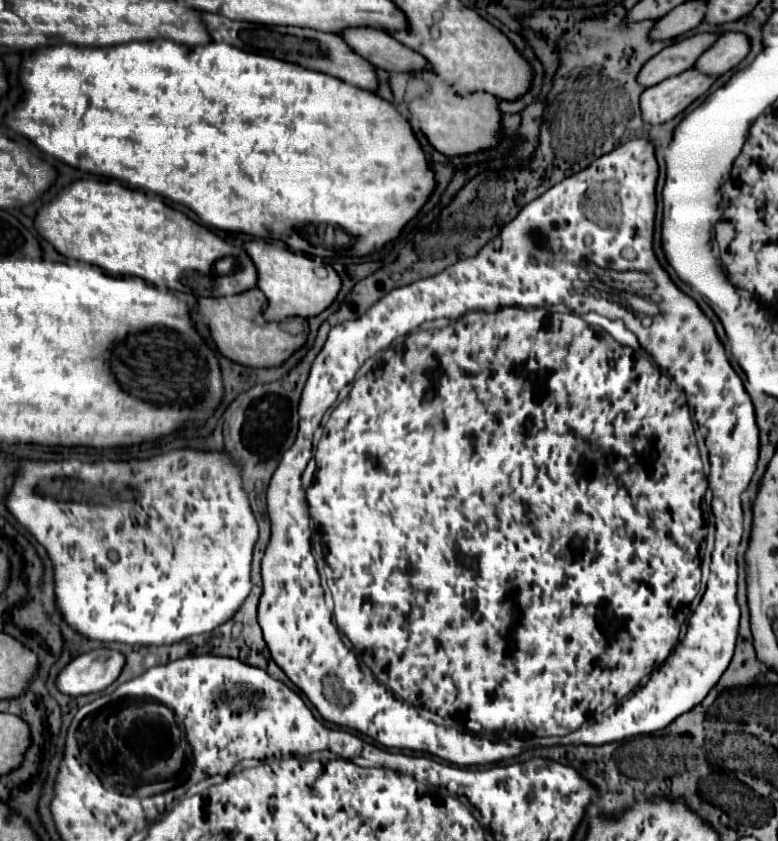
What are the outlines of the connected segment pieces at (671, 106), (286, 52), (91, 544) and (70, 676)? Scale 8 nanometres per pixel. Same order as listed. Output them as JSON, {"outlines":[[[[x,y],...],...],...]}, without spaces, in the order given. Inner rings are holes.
{"outlines":[[[[687,69],[675,77],[669,77],[641,95],[641,115],[649,123],[665,123],[687,109],[697,97],[701,97],[717,75],[705,75],[699,69]]],[[[203,13],[203,21],[211,33],[211,37],[217,43],[229,43],[237,49],[257,53],[257,55],[267,55],[275,57],[281,61],[297,63],[305,69],[311,71],[321,71],[327,75],[333,75],[349,85],[367,89],[367,91],[377,91],[377,73],[375,67],[365,61],[359,53],[355,53],[339,35],[333,33],[321,33],[313,29],[301,29],[301,27],[277,27],[277,25],[259,25],[259,23],[243,23],[243,21],[233,21],[223,15],[213,15],[213,13]]],[[[171,449],[162,453],[157,459],[149,458],[134,461],[131,467],[107,467],[107,461],[99,463],[81,463],[81,461],[25,461],[23,473],[15,477],[13,489],[7,497],[9,511],[17,517],[17,521],[27,527],[37,541],[47,549],[51,561],[55,563],[55,593],[59,601],[59,609],[67,623],[79,631],[83,637],[97,641],[123,641],[131,645],[161,645],[175,643],[191,635],[209,633],[221,621],[227,621],[241,601],[249,595],[251,589],[251,555],[253,545],[257,541],[257,521],[253,511],[249,509],[249,499],[241,489],[241,473],[239,465],[231,463],[225,453],[197,453],[191,449]]],[[[101,647],[75,657],[57,677],[57,687],[67,695],[87,695],[107,689],[121,673],[125,655],[117,649]]]]}

